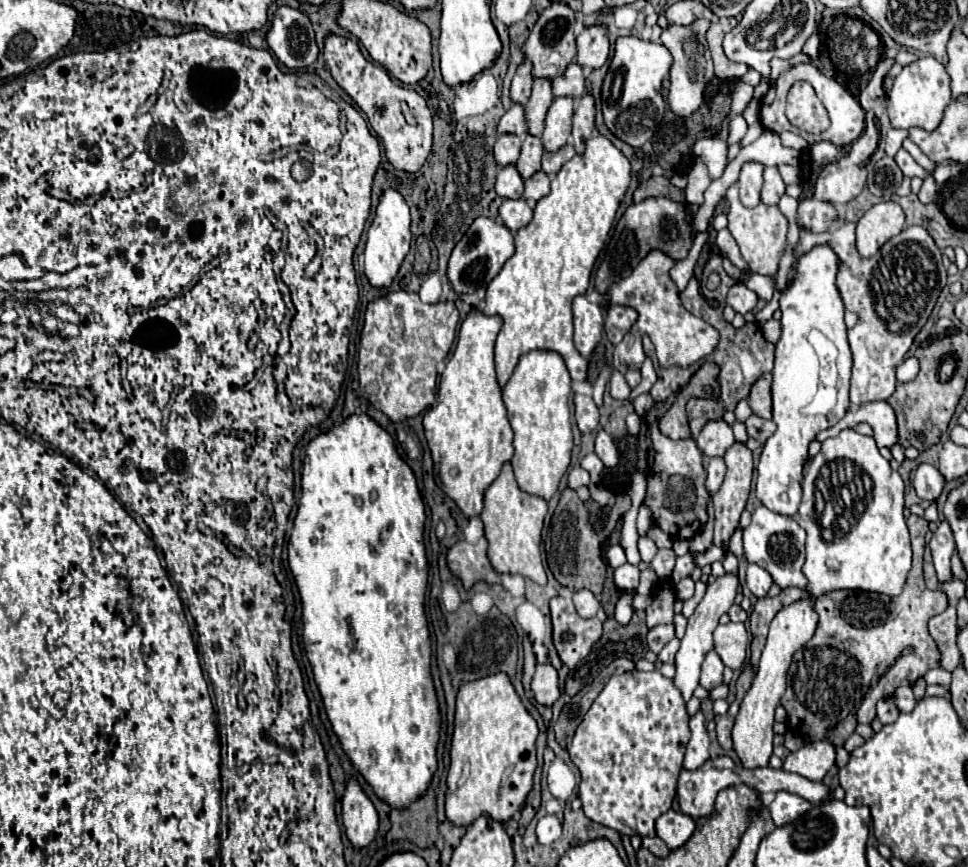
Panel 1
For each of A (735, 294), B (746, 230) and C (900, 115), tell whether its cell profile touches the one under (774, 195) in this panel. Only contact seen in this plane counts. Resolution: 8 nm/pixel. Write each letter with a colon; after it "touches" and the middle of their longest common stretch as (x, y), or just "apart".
A: apart
B: touches (768, 205)
C: apart

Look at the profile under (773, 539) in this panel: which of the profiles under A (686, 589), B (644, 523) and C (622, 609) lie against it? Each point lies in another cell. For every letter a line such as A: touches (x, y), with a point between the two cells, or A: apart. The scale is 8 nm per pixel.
A: apart
B: apart
C: apart

